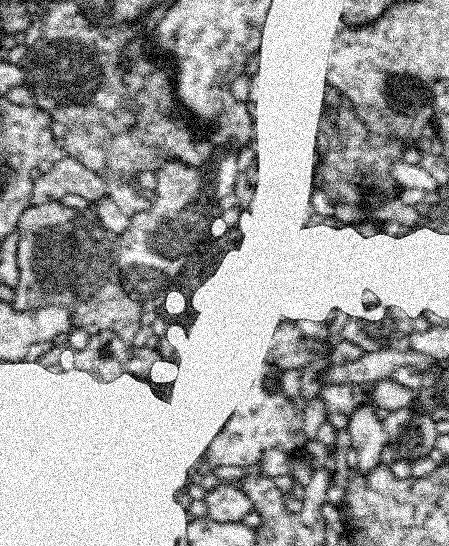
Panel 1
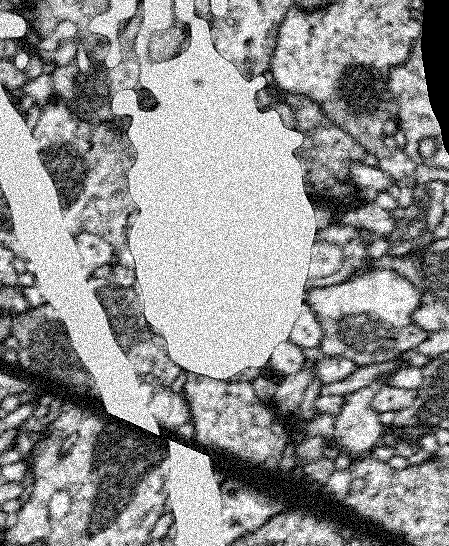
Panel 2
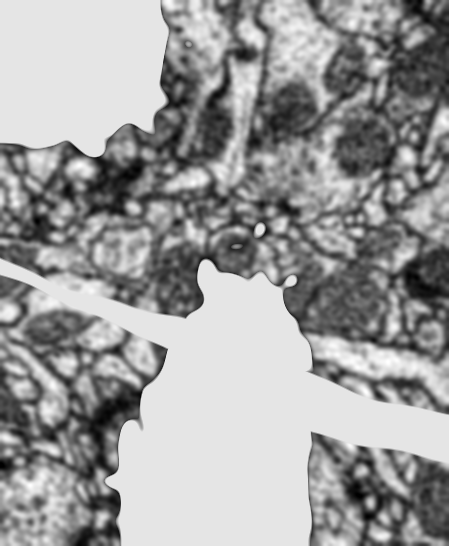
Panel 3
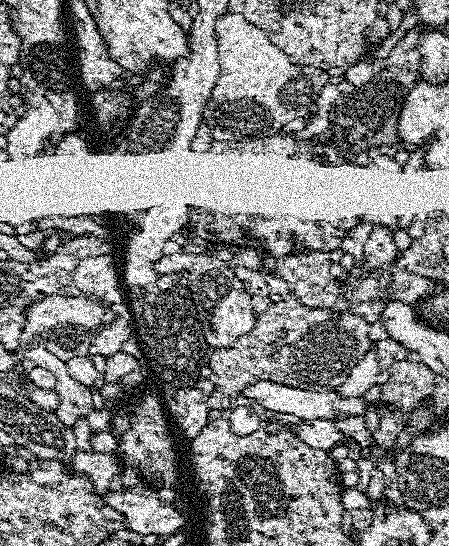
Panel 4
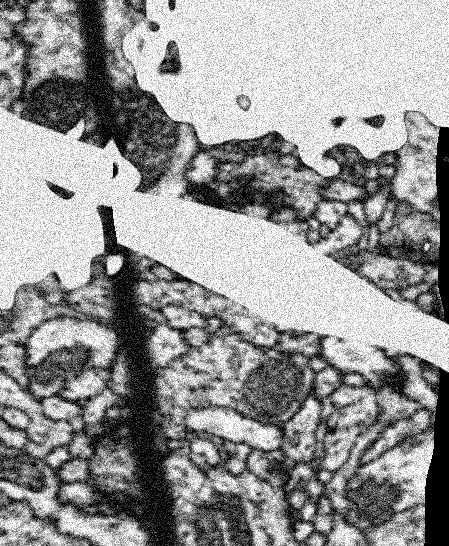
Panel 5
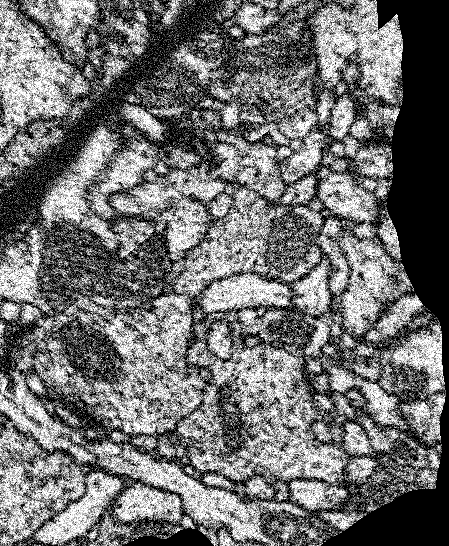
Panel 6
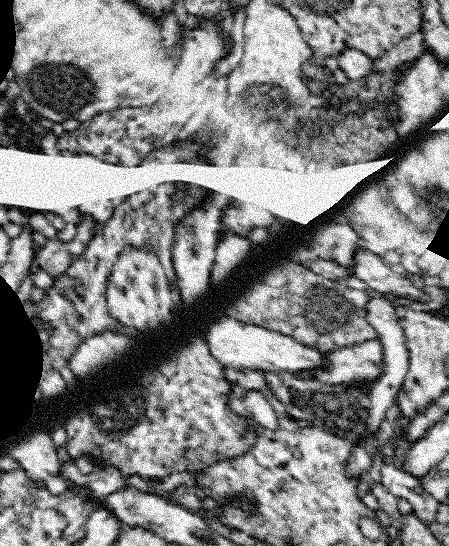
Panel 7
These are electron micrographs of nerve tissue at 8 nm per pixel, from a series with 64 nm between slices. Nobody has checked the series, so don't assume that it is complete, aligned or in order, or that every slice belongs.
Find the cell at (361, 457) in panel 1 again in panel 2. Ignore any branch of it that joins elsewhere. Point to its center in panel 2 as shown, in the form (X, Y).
(357, 428)

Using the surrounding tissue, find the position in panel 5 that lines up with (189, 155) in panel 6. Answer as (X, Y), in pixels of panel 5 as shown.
(239, 198)

